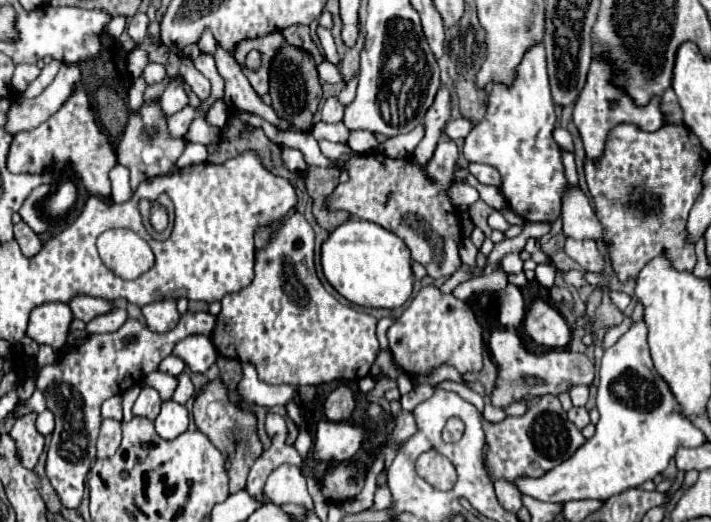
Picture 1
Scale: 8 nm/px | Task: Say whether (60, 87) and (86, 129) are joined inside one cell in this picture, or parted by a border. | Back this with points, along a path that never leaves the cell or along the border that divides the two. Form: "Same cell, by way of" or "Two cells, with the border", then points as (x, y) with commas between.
Two cells, with the border (48, 120), (64, 106), (64, 103), (68, 102), (68, 99), (71, 99), (71, 96), (75, 94), (75, 90), (82, 85)

